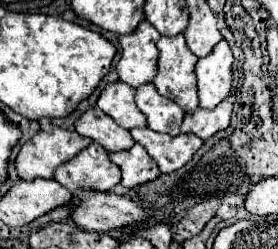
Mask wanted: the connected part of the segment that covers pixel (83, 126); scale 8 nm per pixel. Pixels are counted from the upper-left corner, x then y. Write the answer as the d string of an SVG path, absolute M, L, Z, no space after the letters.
M97 106L79 116L79 120L75 122L75 130L79 132L79 136L87 136L93 142L101 144L105 150L127 150L135 144L129 130L119 128L119 124Z

